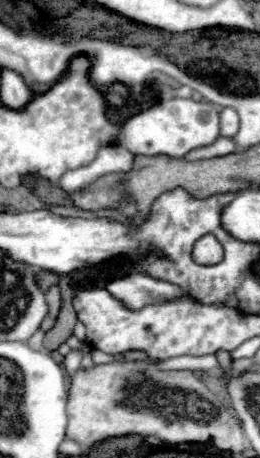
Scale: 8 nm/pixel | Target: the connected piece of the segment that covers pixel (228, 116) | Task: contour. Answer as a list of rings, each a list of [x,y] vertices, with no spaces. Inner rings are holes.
[[[223,109],[221,111],[221,137],[233,137],[239,131],[239,115],[235,109]]]

